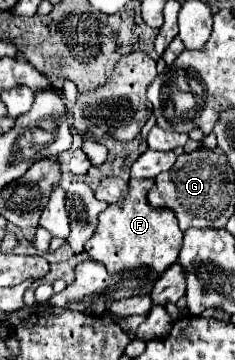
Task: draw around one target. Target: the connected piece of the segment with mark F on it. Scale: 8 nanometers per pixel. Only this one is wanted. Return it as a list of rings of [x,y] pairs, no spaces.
[[[130,179],[128,181],[128,195],[108,205],[104,213],[98,215],[98,227],[96,233],[86,243],[86,253],[98,261],[104,263],[110,273],[120,271],[144,271],[154,269],[162,273],[172,263],[176,263],[180,245],[182,245],[182,231],[178,227],[178,219],[174,213],[168,213],[168,209],[154,209],[146,201],[146,193],[150,191],[154,179]]]

